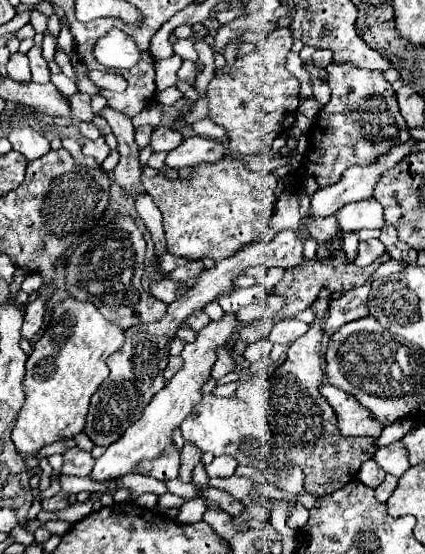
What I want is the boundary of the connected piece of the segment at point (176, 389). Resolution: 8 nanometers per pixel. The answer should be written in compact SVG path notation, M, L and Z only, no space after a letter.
M225 313L225 317L221 321L211 321L207 327L203 327L197 333L197 339L193 343L185 345L185 349L181 351L183 367L151 399L151 403L143 411L143 417L139 421L135 421L119 437L119 441L109 445L107 451L95 461L95 467L91 471L91 477L95 481L113 481L113 479L117 479L121 475L133 473L139 467L141 461L157 459L159 455L163 455L163 451L173 443L171 441L173 431L181 425L185 415L189 415L189 411L193 409L193 403L197 403L197 399L201 399L201 385L207 381L207 377L211 373L211 367L215 363L215 349L219 345L225 345L231 339L231 335L235 333L235 329L237 329L235 315L233 313Z

